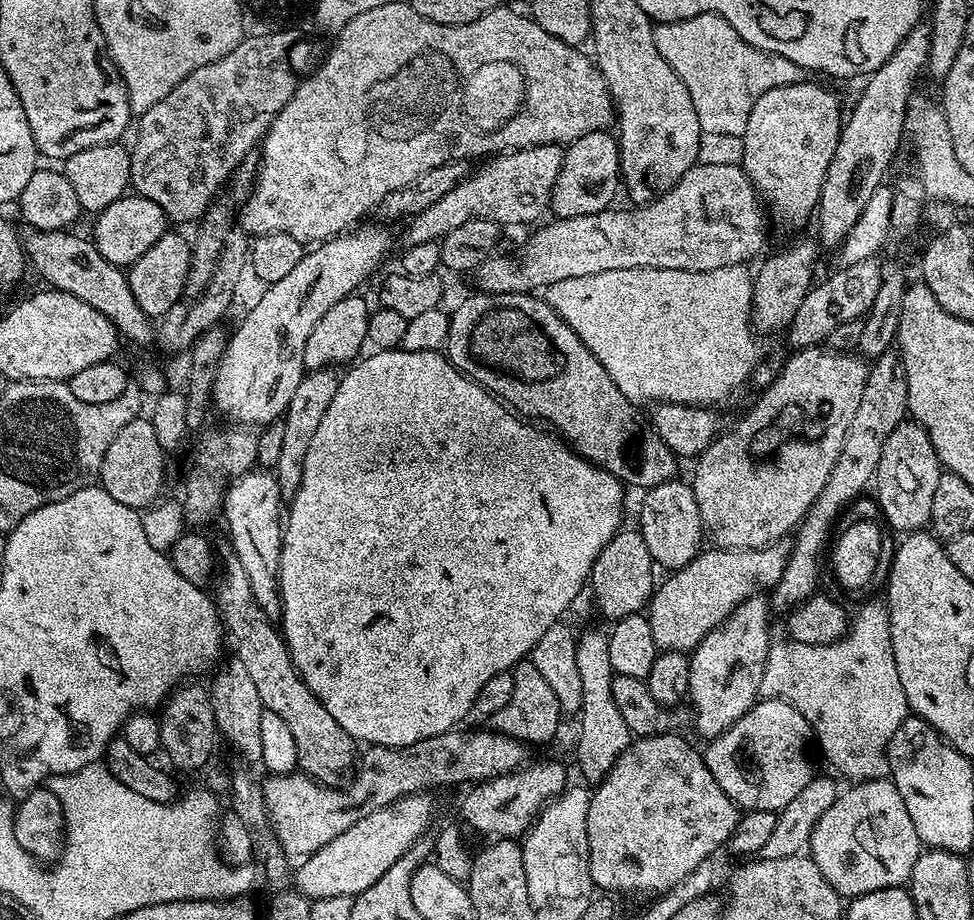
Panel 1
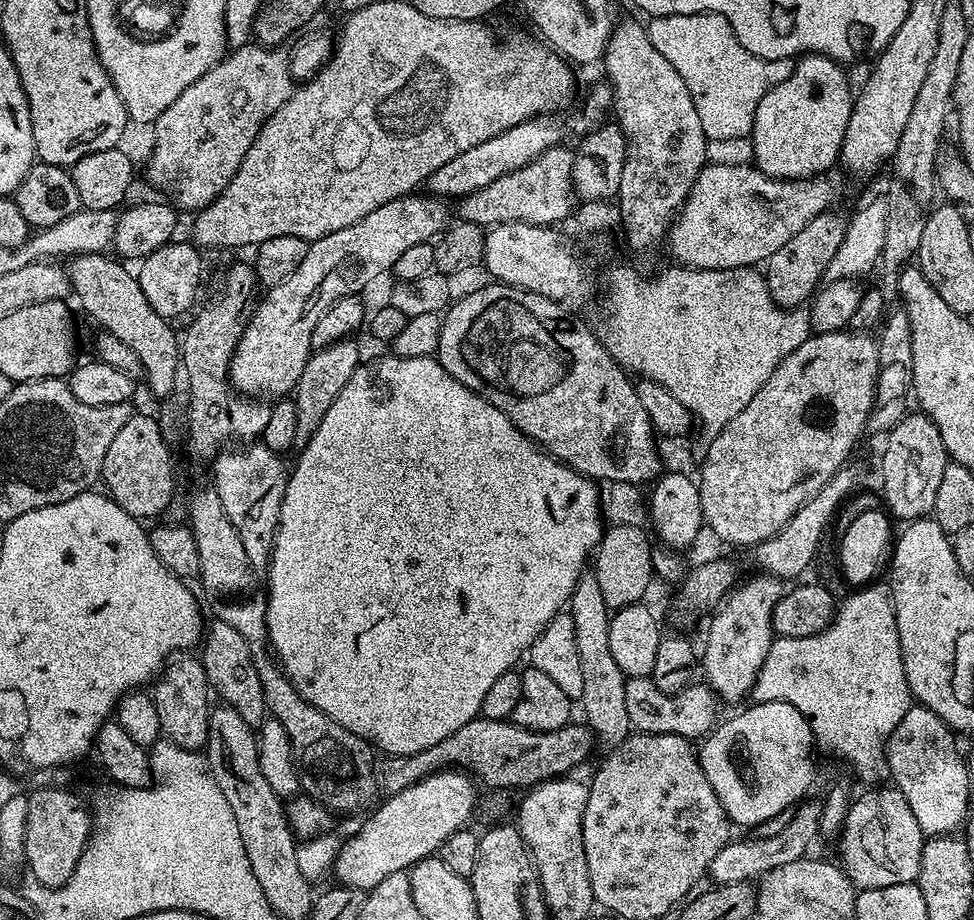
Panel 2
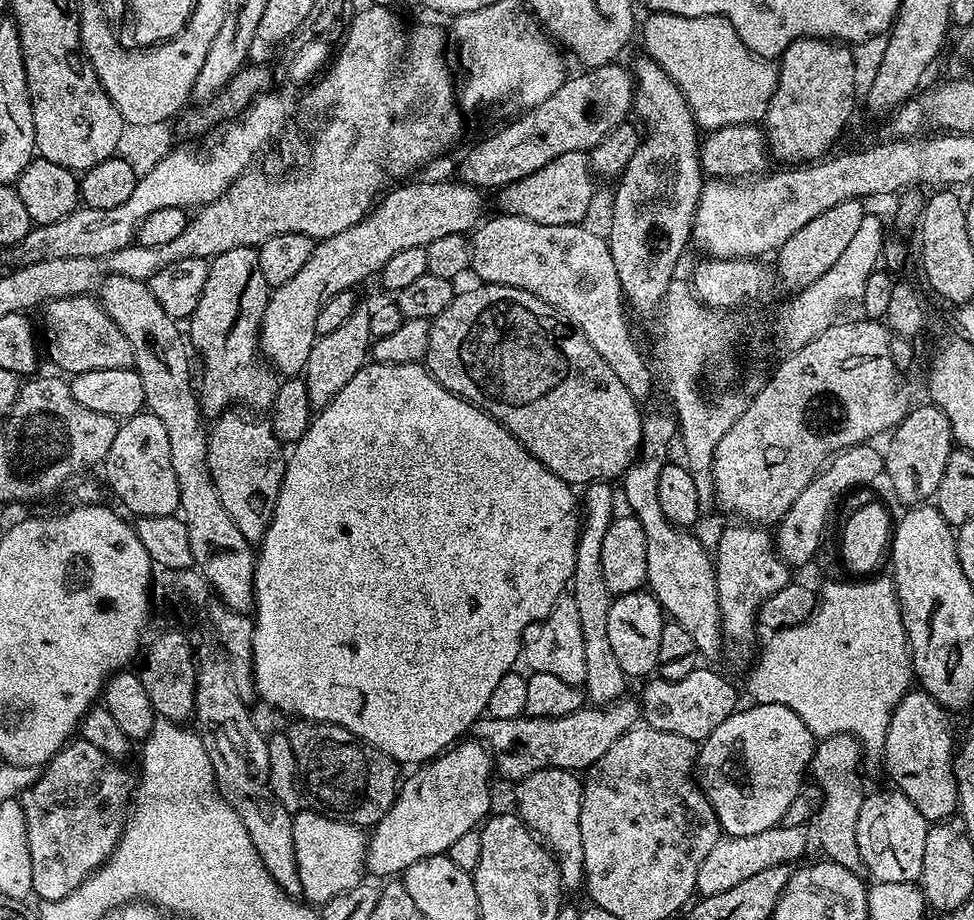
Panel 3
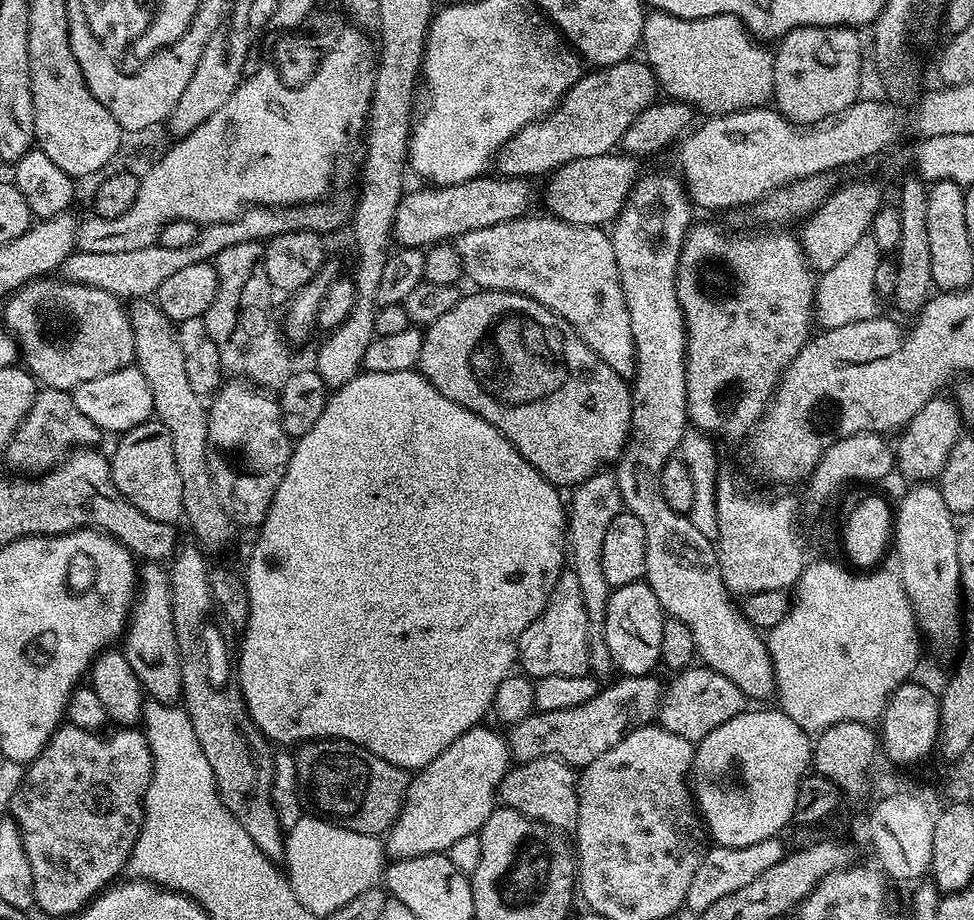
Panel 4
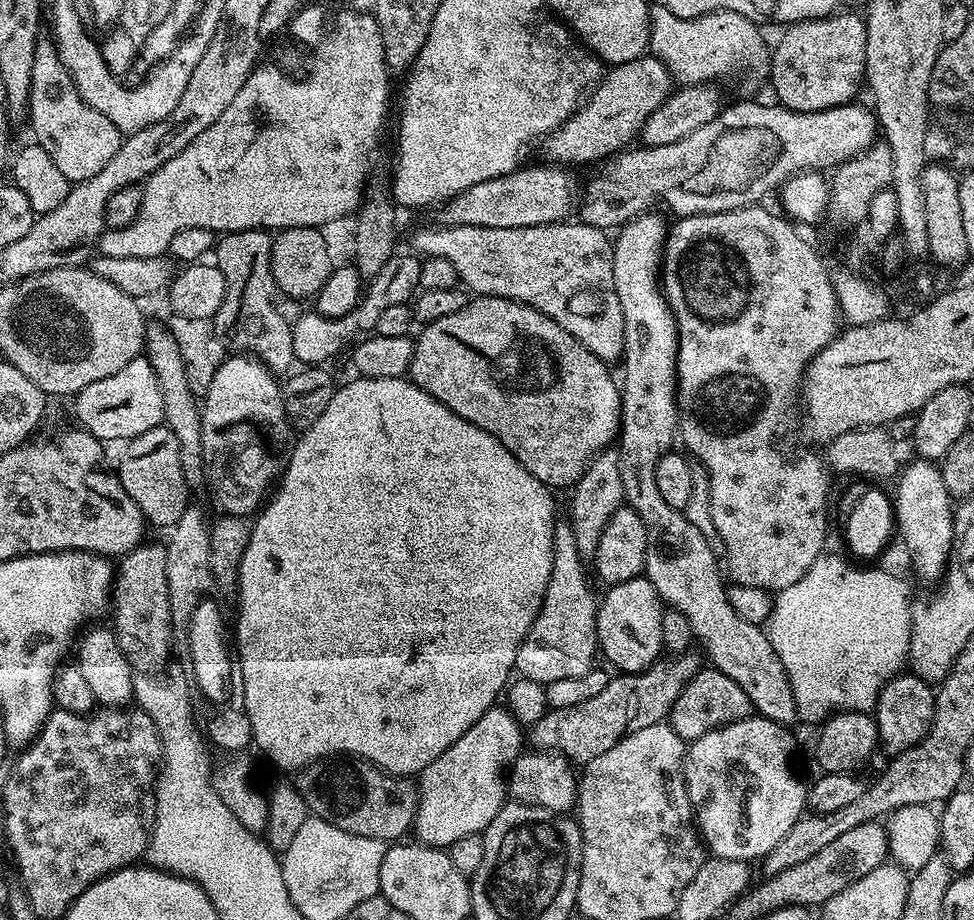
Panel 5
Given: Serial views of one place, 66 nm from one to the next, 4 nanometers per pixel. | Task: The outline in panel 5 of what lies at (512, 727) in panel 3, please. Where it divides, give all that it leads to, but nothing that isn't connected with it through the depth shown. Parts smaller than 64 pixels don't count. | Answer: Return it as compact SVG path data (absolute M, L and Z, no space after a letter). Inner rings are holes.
M689 650L672 654L667 657L669 660L656 660L641 672L613 675L595 698L578 702L578 706L548 708L544 716L530 725L531 747L545 752L560 752L577 765L583 766L589 760L598 758L598 754L610 750L614 742L629 736L634 730L665 723L678 694L682 694L682 690L702 667L701 657L696 657L694 653Z

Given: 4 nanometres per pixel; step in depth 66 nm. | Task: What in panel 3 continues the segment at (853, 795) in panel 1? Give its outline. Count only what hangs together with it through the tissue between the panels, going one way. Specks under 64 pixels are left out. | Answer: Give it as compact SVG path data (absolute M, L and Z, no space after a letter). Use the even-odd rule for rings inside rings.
M898 790L892 792L869 791L858 813L857 844L861 860L868 868L867 875L873 881L904 882L919 881L922 874L922 854L926 850L926 834L930 822Z

